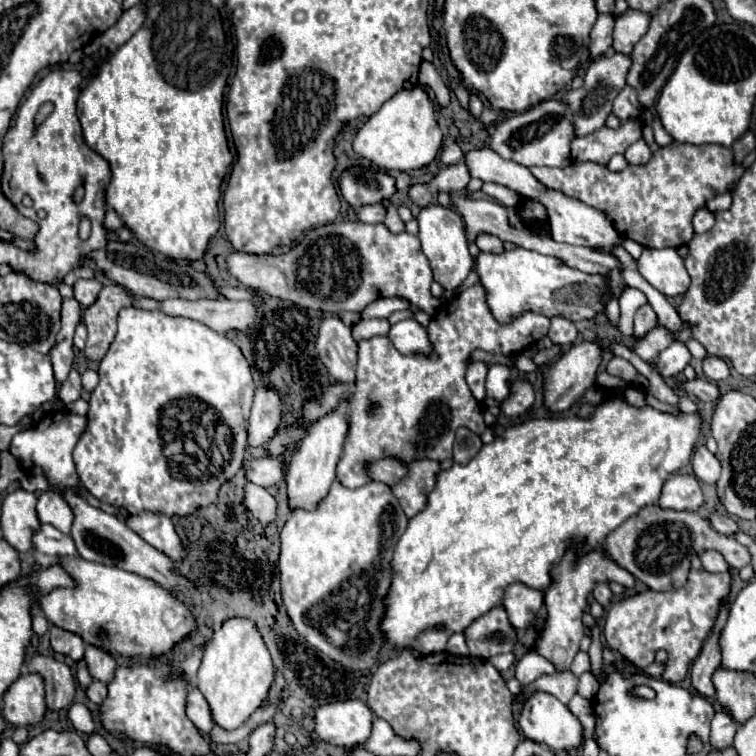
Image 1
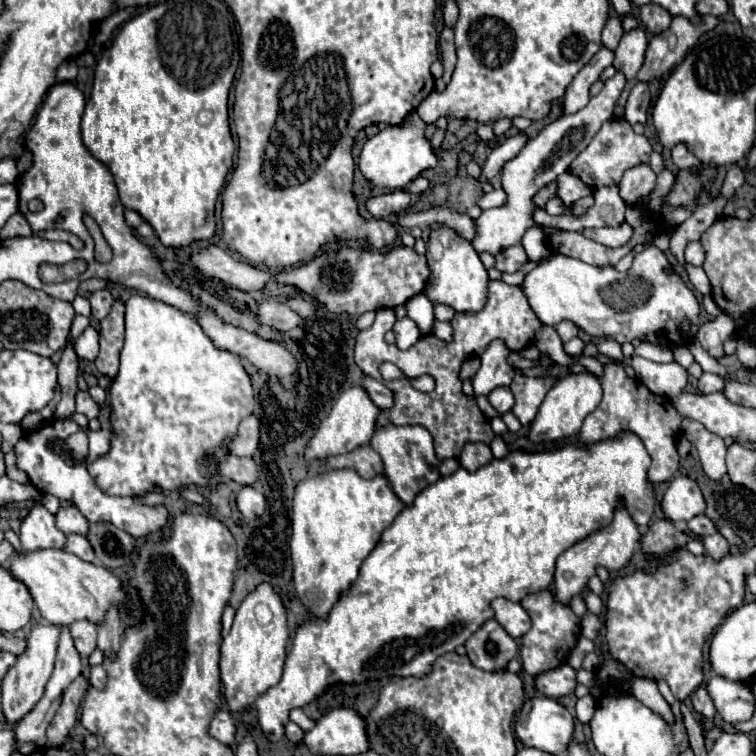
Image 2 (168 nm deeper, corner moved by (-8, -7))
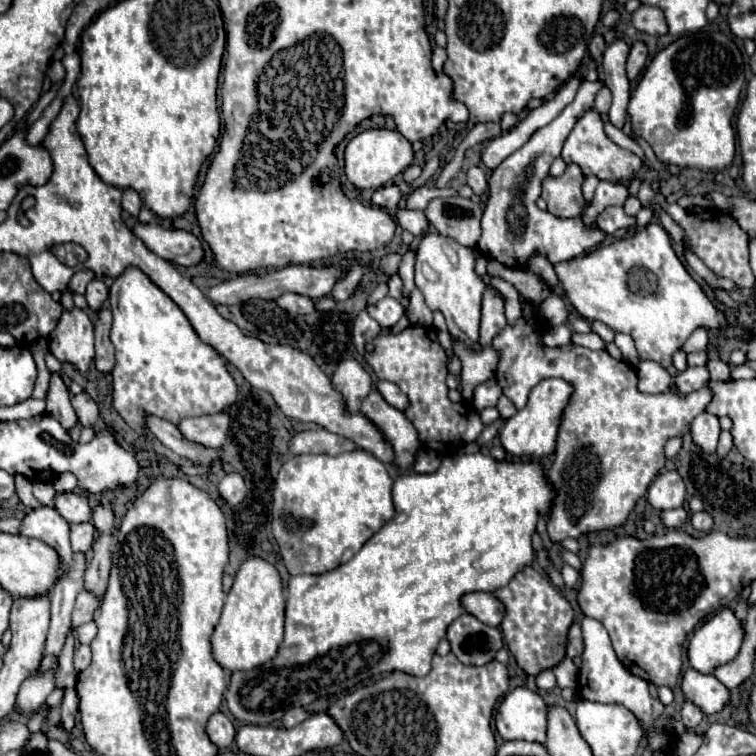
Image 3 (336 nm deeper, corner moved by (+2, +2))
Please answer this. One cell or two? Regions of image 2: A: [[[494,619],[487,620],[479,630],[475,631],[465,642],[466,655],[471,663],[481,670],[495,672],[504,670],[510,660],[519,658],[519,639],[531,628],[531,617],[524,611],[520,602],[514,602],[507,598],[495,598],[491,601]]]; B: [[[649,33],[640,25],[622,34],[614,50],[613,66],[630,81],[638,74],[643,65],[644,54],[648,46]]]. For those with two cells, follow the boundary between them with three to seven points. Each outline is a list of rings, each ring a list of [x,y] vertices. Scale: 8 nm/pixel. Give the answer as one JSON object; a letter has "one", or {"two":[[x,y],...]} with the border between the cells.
{"A":{"two":[[495,617],[496,621],[518,640]]},"B":"one"}

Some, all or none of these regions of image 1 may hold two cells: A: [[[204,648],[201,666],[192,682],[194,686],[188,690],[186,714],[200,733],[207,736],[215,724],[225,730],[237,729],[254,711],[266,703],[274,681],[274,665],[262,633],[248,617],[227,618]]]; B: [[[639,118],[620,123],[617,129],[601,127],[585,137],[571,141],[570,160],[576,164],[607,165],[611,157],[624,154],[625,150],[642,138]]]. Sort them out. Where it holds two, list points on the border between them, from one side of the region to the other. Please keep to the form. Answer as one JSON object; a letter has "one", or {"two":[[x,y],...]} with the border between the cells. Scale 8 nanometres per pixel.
{"A":{"two":[[194,686],[204,696],[210,707],[212,719],[216,723]]},"B":"one"}

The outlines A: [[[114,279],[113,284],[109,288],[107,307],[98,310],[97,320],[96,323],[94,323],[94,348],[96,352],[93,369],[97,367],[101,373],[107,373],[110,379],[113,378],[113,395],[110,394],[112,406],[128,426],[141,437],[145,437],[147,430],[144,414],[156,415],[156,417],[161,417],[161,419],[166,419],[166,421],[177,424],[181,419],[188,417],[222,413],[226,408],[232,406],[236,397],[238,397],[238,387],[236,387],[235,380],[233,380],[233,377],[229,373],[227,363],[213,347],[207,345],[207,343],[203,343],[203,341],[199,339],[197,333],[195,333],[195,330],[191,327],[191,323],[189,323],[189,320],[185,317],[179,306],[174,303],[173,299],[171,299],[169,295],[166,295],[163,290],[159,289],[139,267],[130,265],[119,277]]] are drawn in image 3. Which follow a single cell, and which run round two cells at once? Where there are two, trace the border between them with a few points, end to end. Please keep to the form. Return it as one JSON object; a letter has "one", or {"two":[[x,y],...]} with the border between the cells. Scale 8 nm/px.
{"A":{"two":[[107,307],[111,313],[109,338],[113,345],[115,356],[114,366],[110,375]]}}

